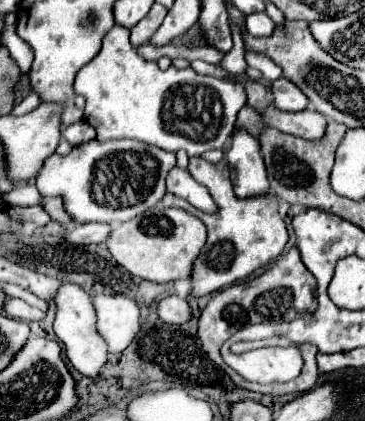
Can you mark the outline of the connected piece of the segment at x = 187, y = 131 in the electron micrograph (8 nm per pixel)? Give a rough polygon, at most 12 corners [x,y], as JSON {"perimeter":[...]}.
{"perimeter":[[114,25],[76,73],[98,141],[200,157],[230,143],[242,83],[162,71]]}

